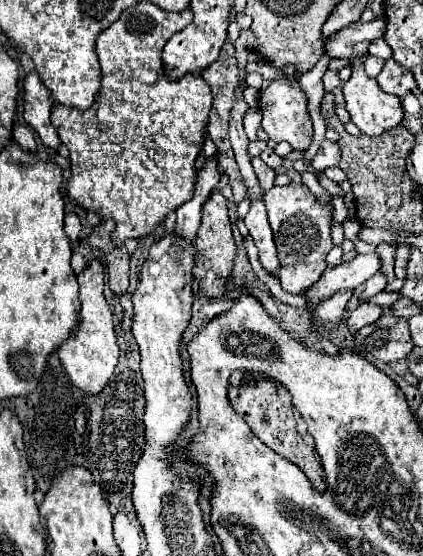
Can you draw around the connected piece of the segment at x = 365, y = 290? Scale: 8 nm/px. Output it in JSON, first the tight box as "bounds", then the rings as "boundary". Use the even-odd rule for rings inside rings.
{"bounds":[355,271,387,297],"boundary":[[[379,271],[373,277],[369,277],[365,283],[361,283],[359,287],[355,287],[355,297],[369,297],[369,295],[375,295],[379,291],[385,291],[385,285],[387,285],[387,279]]]}

